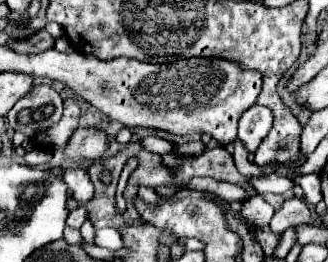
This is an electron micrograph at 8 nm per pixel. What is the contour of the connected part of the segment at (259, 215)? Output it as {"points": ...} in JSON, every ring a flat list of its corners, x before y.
{"points":[[256,194,242,205,242,217,256,227,268,225,274,214,274,208,260,194]]}

